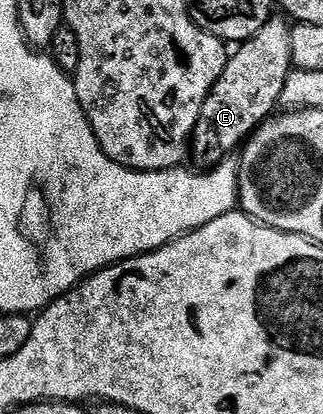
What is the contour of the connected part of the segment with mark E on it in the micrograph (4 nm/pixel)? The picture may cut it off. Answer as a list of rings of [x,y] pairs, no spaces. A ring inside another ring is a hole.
[[[270,17],[269,22],[263,24],[263,28],[259,28],[259,32],[255,32],[255,36],[240,43],[230,53],[229,63],[223,68],[223,76],[219,76],[219,80],[215,80],[207,100],[203,100],[203,112],[199,112],[199,120],[195,124],[191,139],[191,162],[194,167],[210,170],[211,167],[219,165],[224,158],[230,157],[262,122],[272,118],[278,109],[283,96],[283,88],[287,84],[294,65],[291,56],[293,26],[288,17],[277,17]]]

